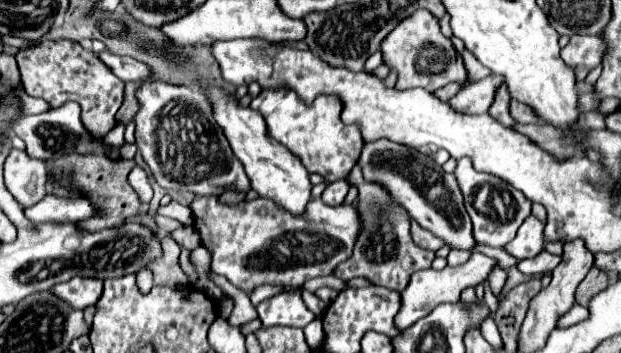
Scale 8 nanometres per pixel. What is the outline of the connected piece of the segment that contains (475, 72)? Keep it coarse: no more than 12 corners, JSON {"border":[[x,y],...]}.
{"border":[[467,48],[463,50],[469,82],[489,76],[485,68]]}

